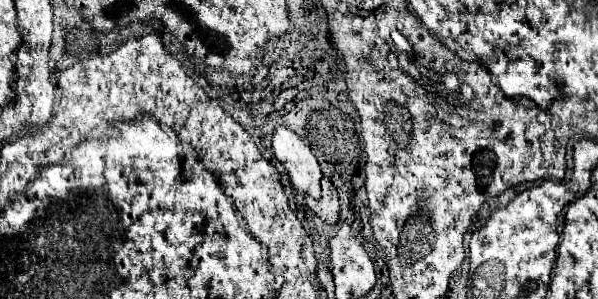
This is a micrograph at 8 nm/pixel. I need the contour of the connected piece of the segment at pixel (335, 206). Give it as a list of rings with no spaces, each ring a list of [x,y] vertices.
[[[323,176],[323,180],[321,180],[321,190],[323,190],[323,194],[319,200],[315,200],[313,196],[307,194],[305,202],[321,220],[335,224],[339,220],[339,194],[327,176]]]

